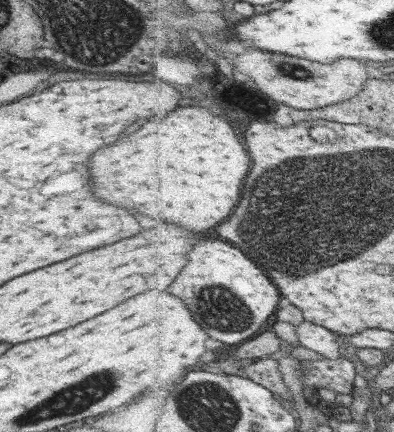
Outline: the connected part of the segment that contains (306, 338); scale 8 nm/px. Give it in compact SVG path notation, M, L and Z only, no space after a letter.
M302 322L295 326L295 332L299 338L298 344L325 358L335 358L341 350L341 334L314 322Z

